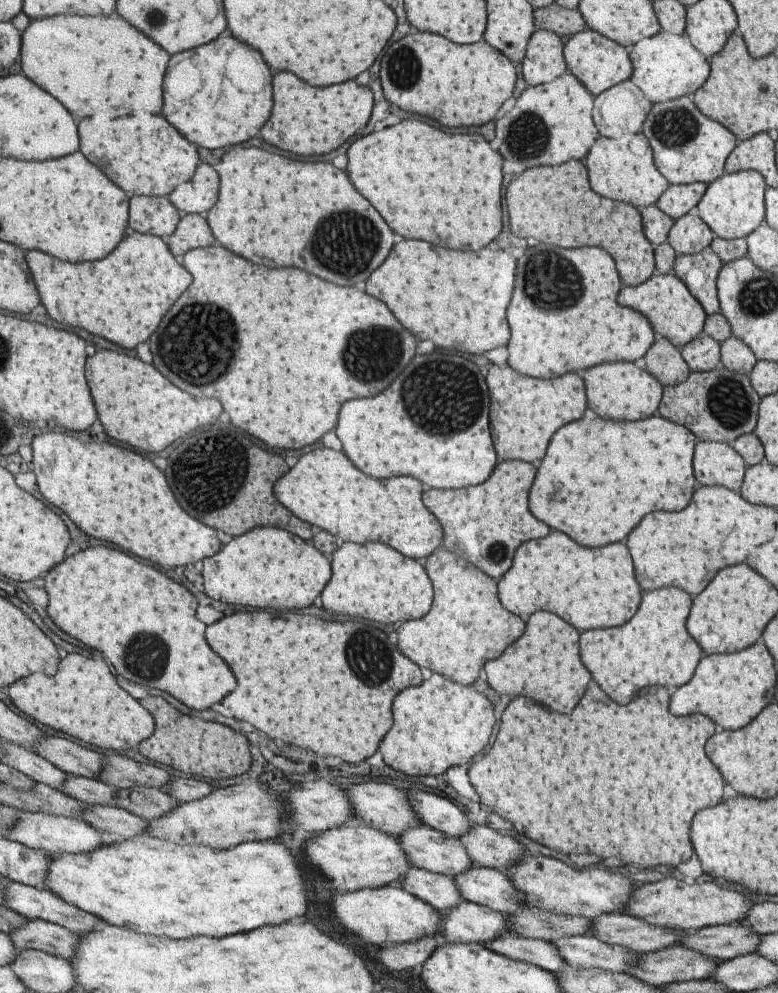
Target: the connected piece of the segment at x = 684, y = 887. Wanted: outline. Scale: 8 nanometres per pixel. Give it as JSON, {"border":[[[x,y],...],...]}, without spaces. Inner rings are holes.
{"border":[[[665,878],[661,881],[635,886],[630,903],[624,914],[644,920],[652,926],[670,930],[696,931],[716,925],[730,925],[740,922],[751,911],[752,900],[732,888],[722,888],[714,882],[684,884],[682,879]]]}

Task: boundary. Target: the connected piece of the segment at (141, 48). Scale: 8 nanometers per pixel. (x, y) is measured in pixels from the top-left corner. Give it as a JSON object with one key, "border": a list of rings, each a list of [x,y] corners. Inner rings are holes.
{"border":[[[116,12],[102,18],[58,15],[31,20],[21,32],[19,60],[22,72],[76,112],[76,120],[96,114],[108,100],[122,108],[122,114],[162,112],[162,82],[170,54]]]}

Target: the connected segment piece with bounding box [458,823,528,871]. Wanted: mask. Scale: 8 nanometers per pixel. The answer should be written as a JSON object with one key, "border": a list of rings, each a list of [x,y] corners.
{"border":[[[472,824],[470,830],[466,830],[466,834],[462,834],[458,840],[463,841],[464,848],[471,855],[472,864],[479,867],[488,867],[491,869],[499,869],[505,871],[508,866],[512,866],[516,860],[520,860],[524,854],[528,852],[524,850],[524,846],[519,844],[510,836],[502,836],[488,825]]]}

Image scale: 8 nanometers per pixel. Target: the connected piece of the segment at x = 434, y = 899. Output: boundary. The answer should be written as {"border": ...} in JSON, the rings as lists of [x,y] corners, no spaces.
{"border":[[[417,866],[410,867],[399,885],[426,904],[431,904],[439,913],[454,908],[454,904],[458,906],[458,902],[463,900],[454,878],[434,874]]]}

